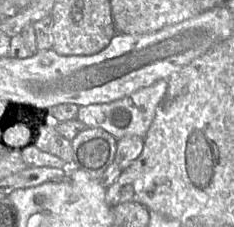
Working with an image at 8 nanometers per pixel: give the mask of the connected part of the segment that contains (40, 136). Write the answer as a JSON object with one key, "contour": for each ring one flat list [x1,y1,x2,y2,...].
{"contour":[[27,111,33,121,31,122,34,133,32,134,33,143,41,151,50,153,62,159,67,165,72,162,71,141,63,137,56,129,59,123,49,111,46,111,47,117,43,121,36,111]]}

